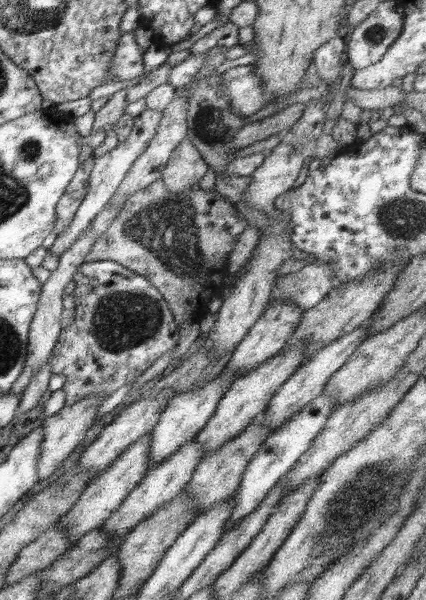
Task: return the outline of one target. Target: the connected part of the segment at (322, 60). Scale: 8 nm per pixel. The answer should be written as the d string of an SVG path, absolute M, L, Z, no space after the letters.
M337 36L314 50L312 62L315 64L317 76L321 78L324 87L338 80L340 74L343 73L341 68L346 61L344 58L345 41L344 36Z

